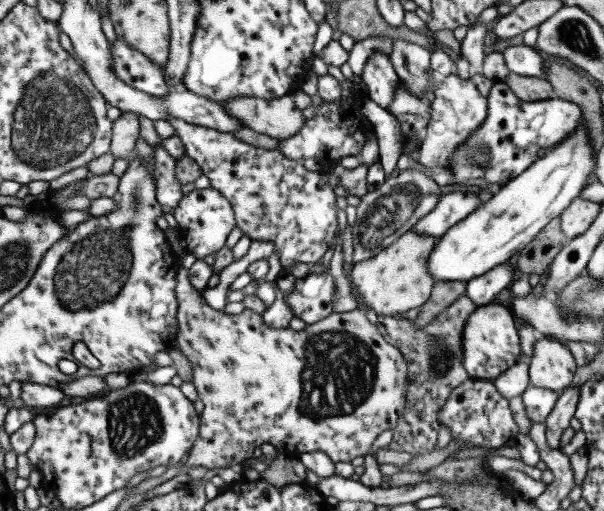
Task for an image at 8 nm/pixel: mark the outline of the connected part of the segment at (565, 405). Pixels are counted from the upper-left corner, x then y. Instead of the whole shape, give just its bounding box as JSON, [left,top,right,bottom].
[544,386,581,449]

